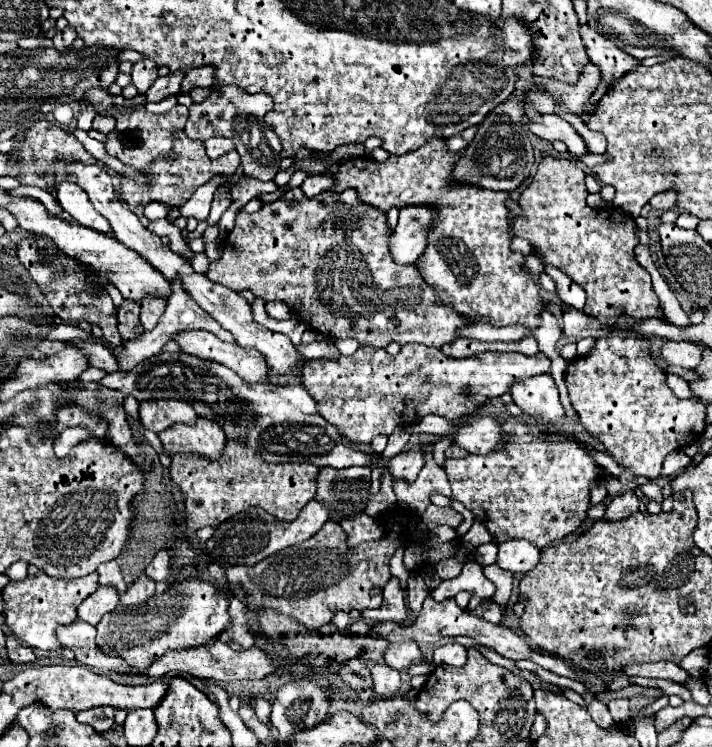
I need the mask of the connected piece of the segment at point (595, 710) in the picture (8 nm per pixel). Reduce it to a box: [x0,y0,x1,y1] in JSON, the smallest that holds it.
[586,700,614,728]

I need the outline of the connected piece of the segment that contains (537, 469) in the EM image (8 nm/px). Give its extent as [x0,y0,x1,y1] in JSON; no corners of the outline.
[444,418,604,548]

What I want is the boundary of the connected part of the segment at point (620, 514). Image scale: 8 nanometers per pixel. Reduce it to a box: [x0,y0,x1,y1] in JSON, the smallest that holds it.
[604,492,638,520]

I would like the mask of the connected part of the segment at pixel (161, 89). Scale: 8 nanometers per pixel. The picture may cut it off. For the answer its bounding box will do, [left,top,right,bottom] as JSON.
[144,74,184,102]

